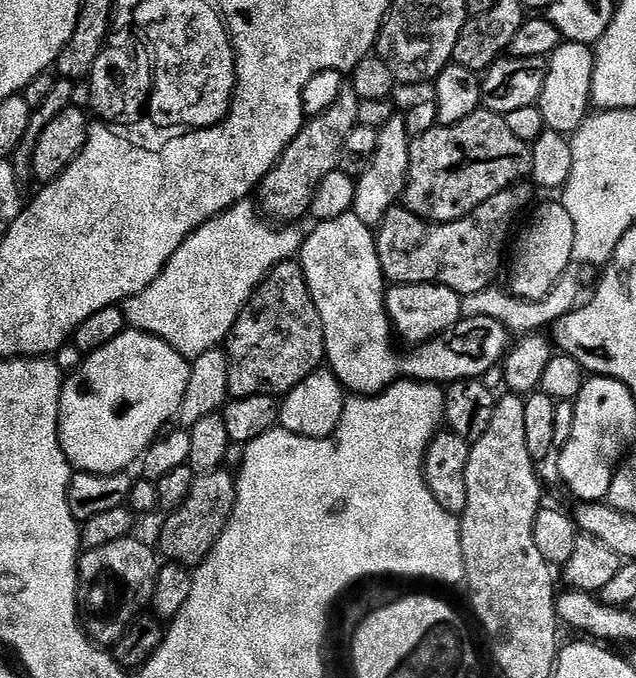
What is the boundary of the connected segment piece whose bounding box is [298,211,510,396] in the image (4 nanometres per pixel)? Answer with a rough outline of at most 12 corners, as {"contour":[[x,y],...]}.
{"contour":[[319,221],[298,263],[349,393],[487,377],[508,329],[474,315],[399,352],[373,229]]}

